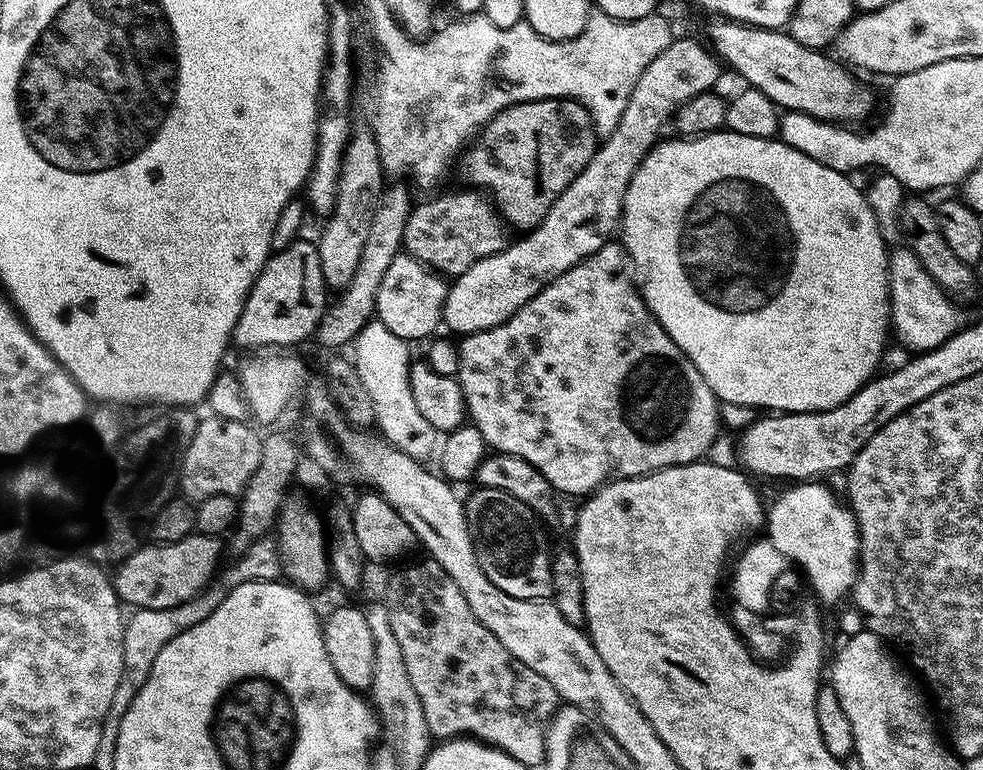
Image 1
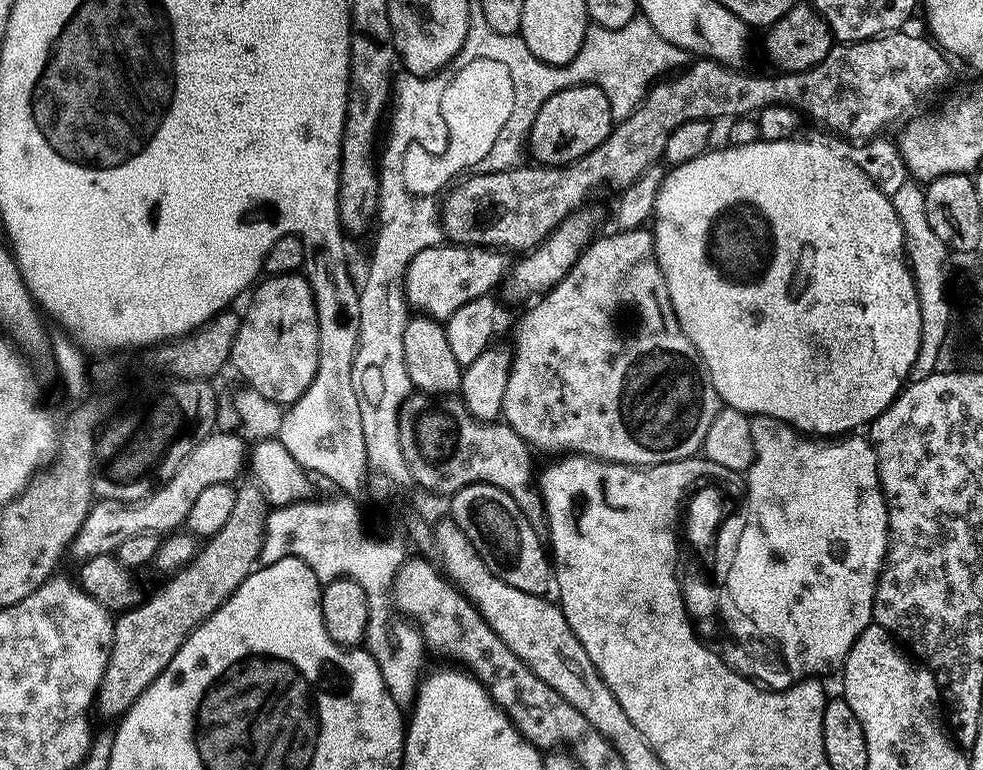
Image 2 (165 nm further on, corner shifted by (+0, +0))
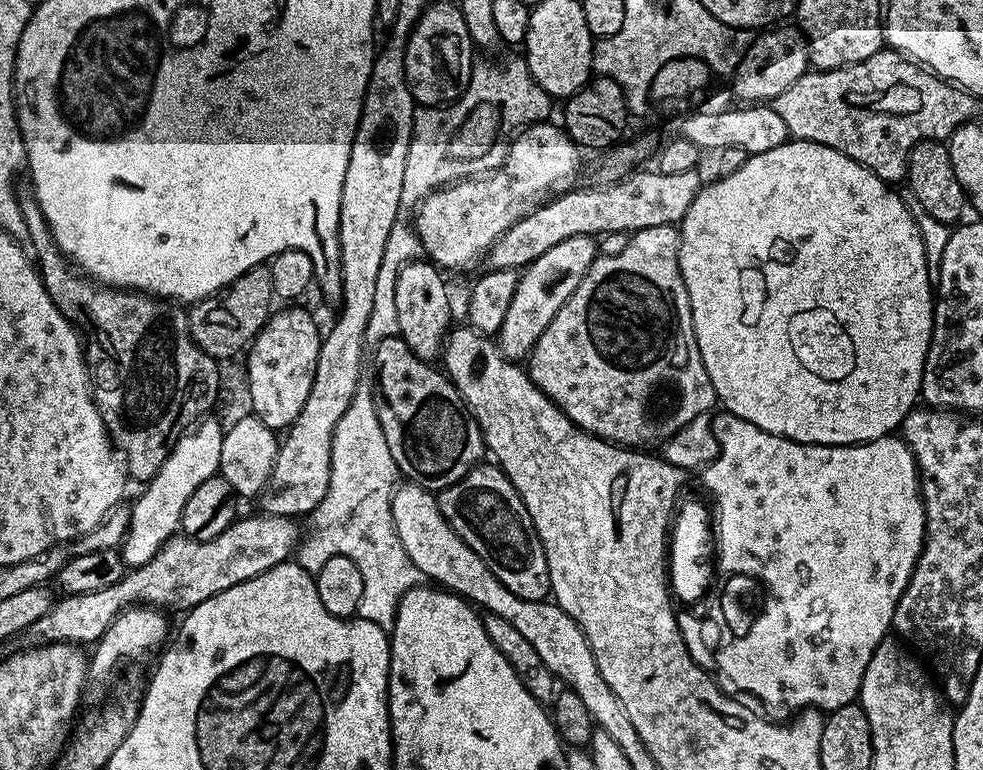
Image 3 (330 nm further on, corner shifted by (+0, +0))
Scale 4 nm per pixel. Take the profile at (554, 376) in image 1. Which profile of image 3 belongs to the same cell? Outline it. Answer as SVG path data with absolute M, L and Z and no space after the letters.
M673 225L650 226L641 232L631 233L626 246L618 254L597 255L596 261L592 263L590 270L582 278L582 282L578 282L578 290L574 290L574 294L570 294L562 310L554 314L550 326L546 326L542 338L538 338L536 345L532 348L530 359L526 364L528 375L549 400L554 401L583 432L588 432L591 436L598 436L601 440L621 446L648 446L644 444L652 444L655 440L657 442L668 440L675 432L682 430L682 426L686 426L694 418L705 415L711 404L717 403L716 391L706 374L702 354L696 345L688 291L678 262L679 242L679 231Z

